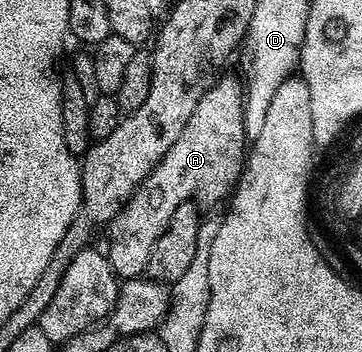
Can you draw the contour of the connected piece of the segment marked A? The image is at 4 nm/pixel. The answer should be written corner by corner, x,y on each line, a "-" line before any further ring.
221,75
212,82
207,92
203,94
197,109
193,109
193,115
189,117
181,137
177,137
177,141
173,141
169,153
163,155
163,160
147,174
147,179
131,194
131,200
123,206
121,211
115,214
115,218
109,224
111,244
105,247
105,254
120,280
130,281
140,278
144,274
151,247
170,225
174,210
182,202
194,200
200,208
213,207
209,209
215,209
215,206
223,198
223,202
228,198
242,174
241,160
244,158
245,148
249,143
243,128
245,87
240,80
238,83
233,76

